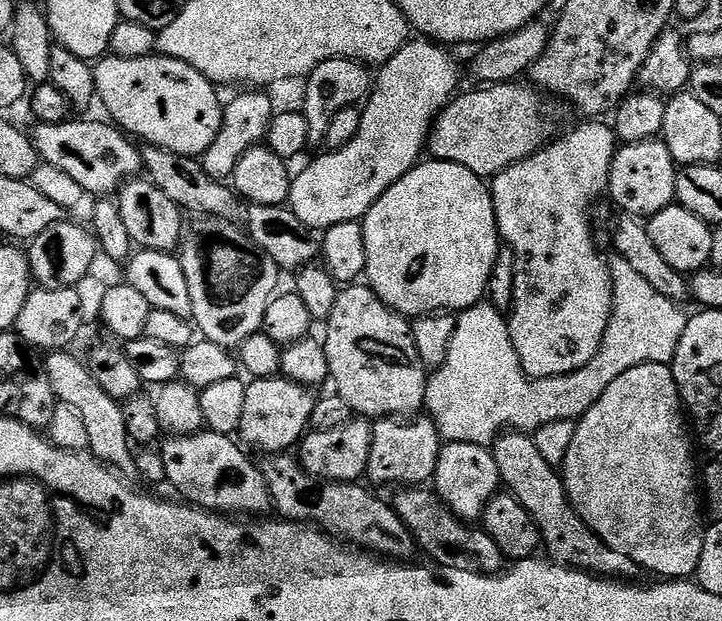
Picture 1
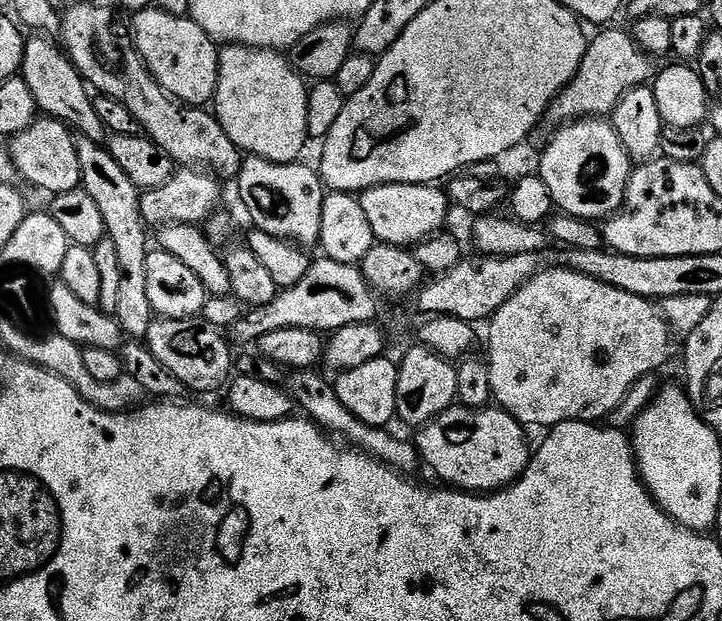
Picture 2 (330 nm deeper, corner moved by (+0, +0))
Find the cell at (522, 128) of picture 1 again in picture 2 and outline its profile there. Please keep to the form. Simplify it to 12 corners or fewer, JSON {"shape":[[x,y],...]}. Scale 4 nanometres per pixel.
{"shape":[[627,31],[591,37],[574,78],[549,104],[563,126],[607,117],[653,79]]}

